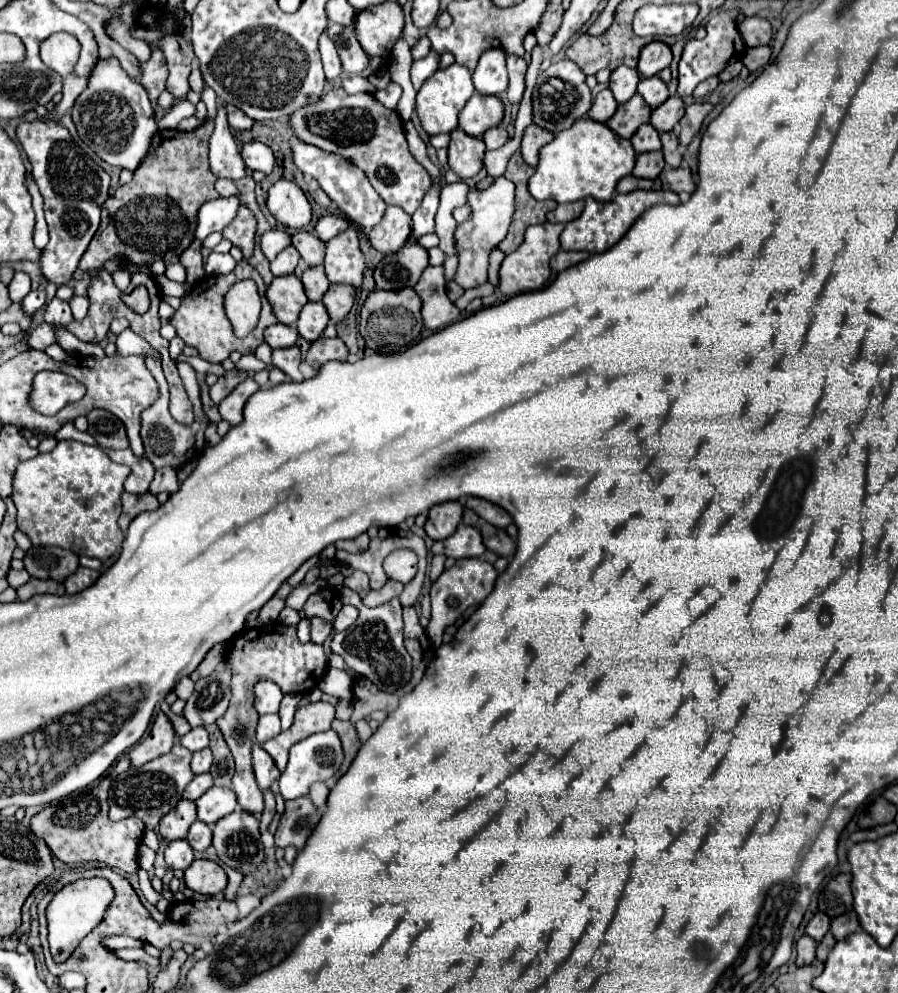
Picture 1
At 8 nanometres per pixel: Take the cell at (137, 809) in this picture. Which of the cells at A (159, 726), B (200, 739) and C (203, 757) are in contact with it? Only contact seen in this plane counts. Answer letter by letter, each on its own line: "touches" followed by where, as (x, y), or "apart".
A: touches (156, 757)
B: touches (185, 747)
C: touches (190, 765)

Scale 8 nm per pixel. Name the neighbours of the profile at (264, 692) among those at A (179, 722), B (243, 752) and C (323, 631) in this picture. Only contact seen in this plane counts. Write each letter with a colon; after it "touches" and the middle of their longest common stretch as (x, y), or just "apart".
A: apart
B: touches (254, 693)
C: apart

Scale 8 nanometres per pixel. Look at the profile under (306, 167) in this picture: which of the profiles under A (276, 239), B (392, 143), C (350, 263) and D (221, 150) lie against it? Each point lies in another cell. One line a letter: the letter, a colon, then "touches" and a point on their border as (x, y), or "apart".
A: apart
B: touches (345, 159)
C: touches (356, 227)
D: apart

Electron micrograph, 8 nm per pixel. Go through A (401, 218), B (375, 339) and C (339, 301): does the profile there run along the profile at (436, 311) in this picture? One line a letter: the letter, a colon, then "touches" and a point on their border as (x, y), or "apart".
A: apart
B: touches (421, 306)
C: apart

